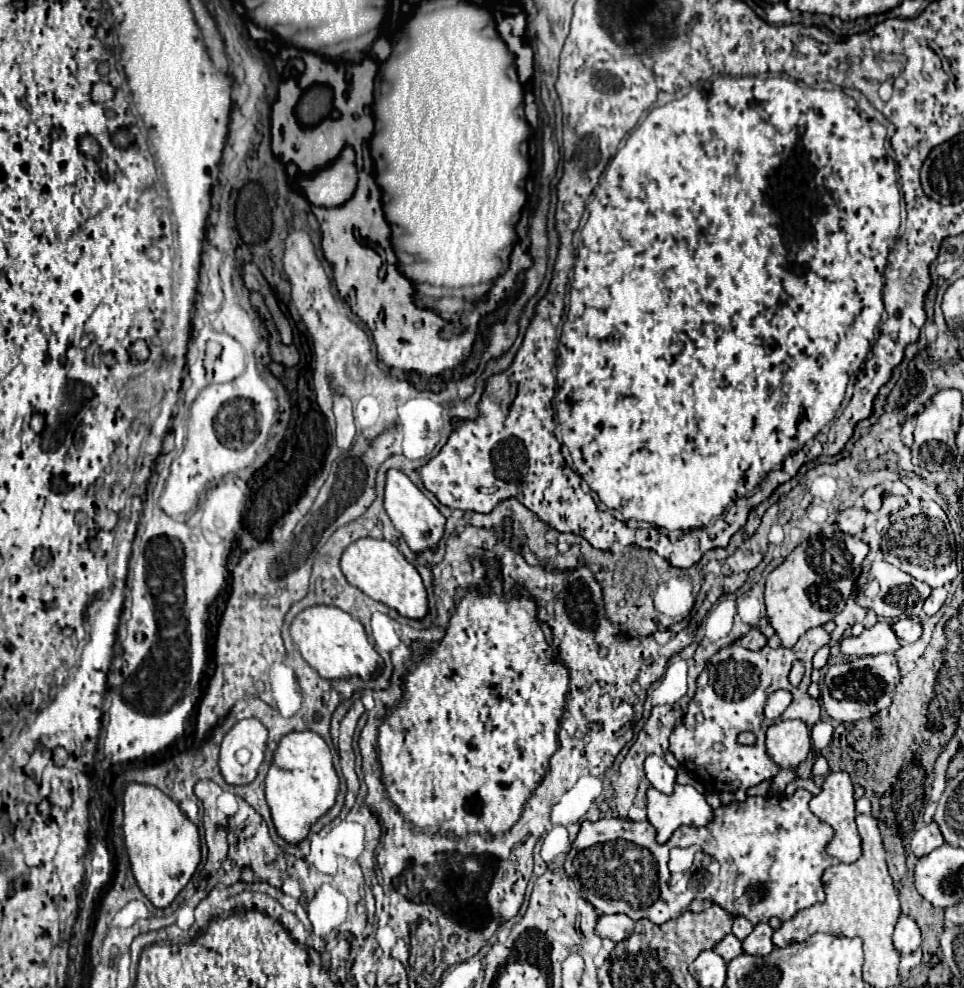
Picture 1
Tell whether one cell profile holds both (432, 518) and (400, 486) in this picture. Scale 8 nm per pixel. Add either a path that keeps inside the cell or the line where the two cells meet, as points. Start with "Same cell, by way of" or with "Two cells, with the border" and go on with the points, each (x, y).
Same cell, by way of (421, 498)

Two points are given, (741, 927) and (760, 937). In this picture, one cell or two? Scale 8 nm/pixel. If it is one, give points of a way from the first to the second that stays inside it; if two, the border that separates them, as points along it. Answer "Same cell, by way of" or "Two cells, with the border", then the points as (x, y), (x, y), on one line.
Two cells, with the border (742, 942), (744, 941), (744, 939), (746, 939), (746, 937), (748, 937), (748, 935), (750, 935), (750, 933), (752, 933), (755, 927)

